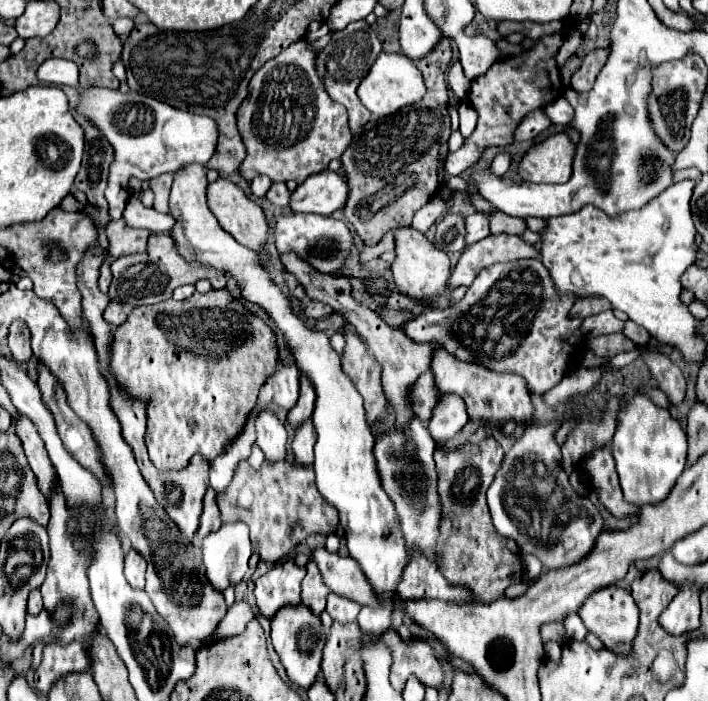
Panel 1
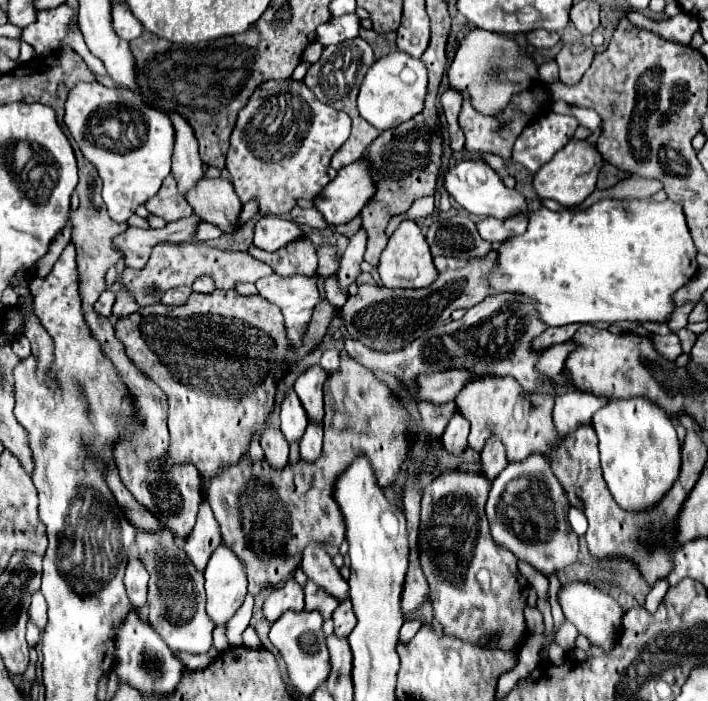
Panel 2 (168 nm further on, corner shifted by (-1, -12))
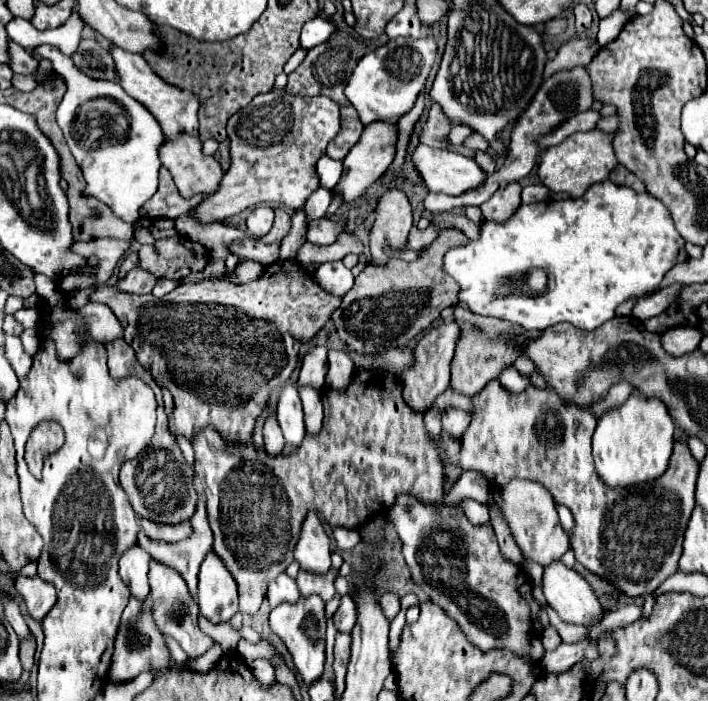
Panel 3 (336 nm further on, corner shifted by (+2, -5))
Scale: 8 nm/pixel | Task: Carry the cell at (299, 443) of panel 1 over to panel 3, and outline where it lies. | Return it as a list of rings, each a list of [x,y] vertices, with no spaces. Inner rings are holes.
[[[299,387],[299,395],[301,395],[301,401],[303,401],[307,433],[315,435],[315,433],[319,433],[321,421],[323,421],[323,397],[313,387]]]

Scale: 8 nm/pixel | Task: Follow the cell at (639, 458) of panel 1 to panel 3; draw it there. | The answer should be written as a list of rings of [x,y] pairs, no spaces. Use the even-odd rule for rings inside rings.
[[[631,393],[631,397],[621,405],[605,411],[593,435],[593,459],[599,477],[609,485],[639,485],[661,477],[669,465],[673,451],[673,429],[675,423],[657,397],[643,397],[641,393]]]

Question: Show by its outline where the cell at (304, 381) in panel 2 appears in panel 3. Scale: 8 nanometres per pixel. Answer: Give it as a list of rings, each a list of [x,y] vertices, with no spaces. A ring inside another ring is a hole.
[[[317,345],[305,353],[297,385],[311,385],[313,389],[323,389],[325,375],[327,375],[327,347]]]

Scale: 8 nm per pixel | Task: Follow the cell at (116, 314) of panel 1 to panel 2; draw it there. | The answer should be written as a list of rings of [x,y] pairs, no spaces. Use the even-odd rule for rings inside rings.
[[[120,288],[116,292],[116,304],[112,308],[112,322],[118,322],[124,316],[130,316],[138,310],[138,304],[134,304],[134,300],[130,300],[130,296],[126,296],[126,290]]]

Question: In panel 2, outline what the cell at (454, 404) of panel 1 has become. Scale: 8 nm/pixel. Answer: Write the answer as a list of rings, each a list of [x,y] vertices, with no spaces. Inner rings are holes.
[[[454,414],[452,420],[448,422],[444,434],[442,434],[442,446],[446,452],[450,454],[462,454],[468,446],[466,438],[468,438],[468,430],[470,430],[470,424],[468,420],[462,416],[462,414]]]

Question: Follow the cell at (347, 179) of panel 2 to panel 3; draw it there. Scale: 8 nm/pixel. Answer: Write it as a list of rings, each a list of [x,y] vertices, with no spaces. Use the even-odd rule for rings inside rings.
[[[373,121],[365,125],[361,139],[353,145],[353,149],[345,157],[343,175],[339,181],[339,191],[345,201],[353,201],[365,193],[365,189],[379,179],[391,165],[395,157],[395,143],[397,143],[397,121]]]

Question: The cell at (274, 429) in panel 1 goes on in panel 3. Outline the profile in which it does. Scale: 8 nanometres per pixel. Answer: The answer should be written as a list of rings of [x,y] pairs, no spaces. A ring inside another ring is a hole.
[[[269,415],[267,421],[265,421],[265,451],[275,455],[275,453],[281,453],[283,445],[285,445],[285,439],[283,439],[283,433],[281,433],[281,427],[275,419],[275,415]]]

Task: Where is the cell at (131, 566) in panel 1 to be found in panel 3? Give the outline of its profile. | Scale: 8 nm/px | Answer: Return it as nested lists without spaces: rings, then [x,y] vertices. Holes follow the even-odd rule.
[[[139,545],[127,549],[119,559],[119,575],[131,589],[131,595],[135,595],[139,601],[145,601],[149,595],[149,561],[151,557],[147,557],[147,553],[139,549]]]

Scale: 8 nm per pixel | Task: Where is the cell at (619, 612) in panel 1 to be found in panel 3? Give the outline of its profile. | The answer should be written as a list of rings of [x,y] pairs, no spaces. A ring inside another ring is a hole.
[[[553,561],[543,571],[543,595],[565,623],[583,627],[601,621],[603,609],[591,585],[571,567]]]

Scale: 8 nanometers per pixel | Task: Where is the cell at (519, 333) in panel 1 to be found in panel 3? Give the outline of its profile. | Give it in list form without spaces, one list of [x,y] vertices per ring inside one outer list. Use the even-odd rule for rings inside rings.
[[[443,321],[439,329],[431,329],[423,335],[419,343],[415,343],[415,363],[401,373],[401,379],[405,381],[405,391],[403,397],[411,409],[417,413],[425,413],[433,401],[449,387],[449,363],[455,353],[455,343],[459,337],[459,325],[455,321]]]

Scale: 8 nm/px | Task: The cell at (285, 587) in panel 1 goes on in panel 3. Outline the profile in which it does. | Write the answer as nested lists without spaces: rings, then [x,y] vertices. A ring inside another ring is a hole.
[[[281,573],[267,589],[267,599],[269,599],[269,605],[271,607],[277,607],[279,603],[295,603],[301,599],[301,593],[295,585],[295,581],[287,575],[287,573]]]

